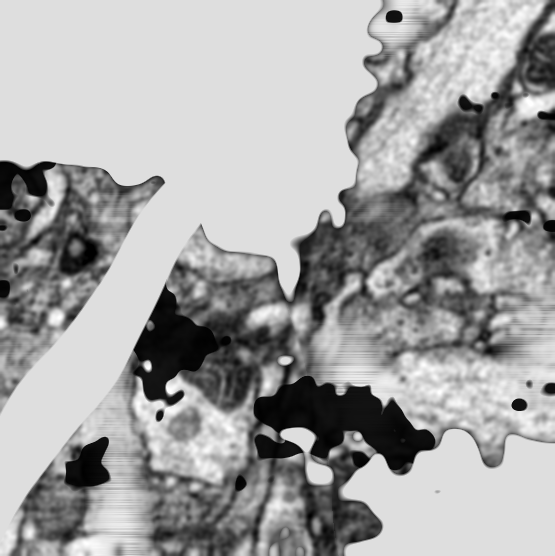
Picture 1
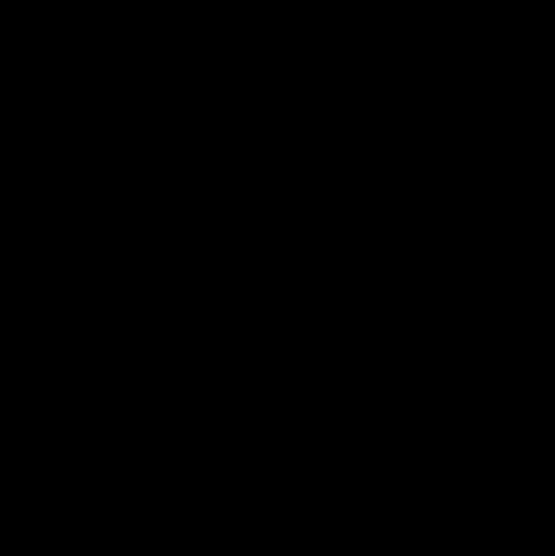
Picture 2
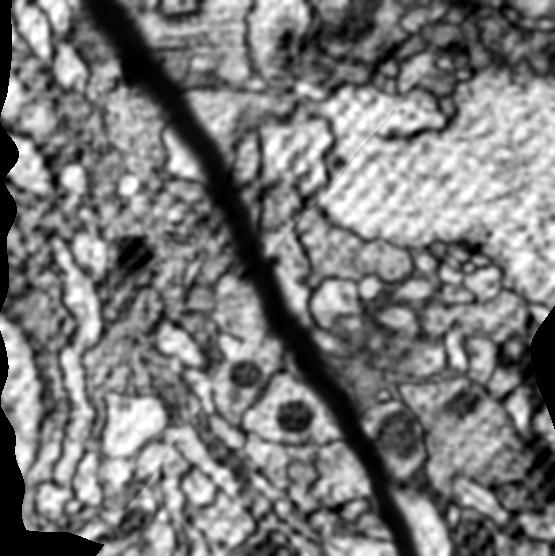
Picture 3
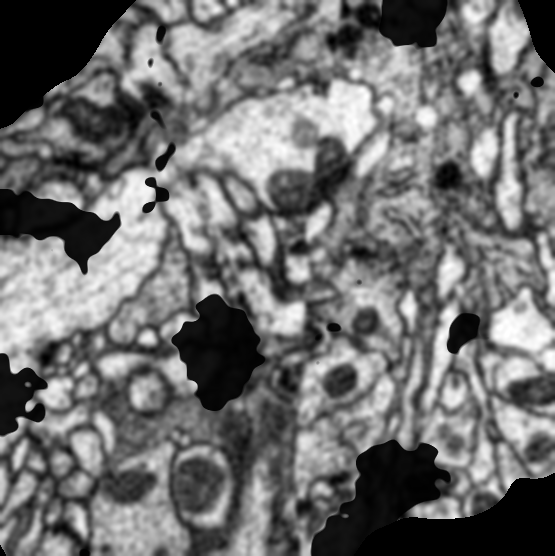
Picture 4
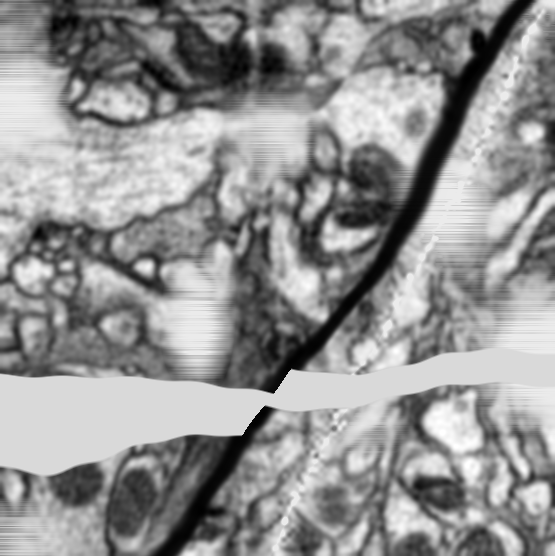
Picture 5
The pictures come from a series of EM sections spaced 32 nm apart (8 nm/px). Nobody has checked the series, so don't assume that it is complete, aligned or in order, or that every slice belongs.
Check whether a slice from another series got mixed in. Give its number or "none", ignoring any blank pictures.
none

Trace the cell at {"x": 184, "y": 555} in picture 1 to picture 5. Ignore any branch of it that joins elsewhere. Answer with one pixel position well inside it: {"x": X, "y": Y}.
{"x": 374, "y": 3}

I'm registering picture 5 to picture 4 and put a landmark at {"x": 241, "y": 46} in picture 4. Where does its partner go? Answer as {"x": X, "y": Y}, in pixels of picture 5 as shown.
{"x": 404, "y": 13}

